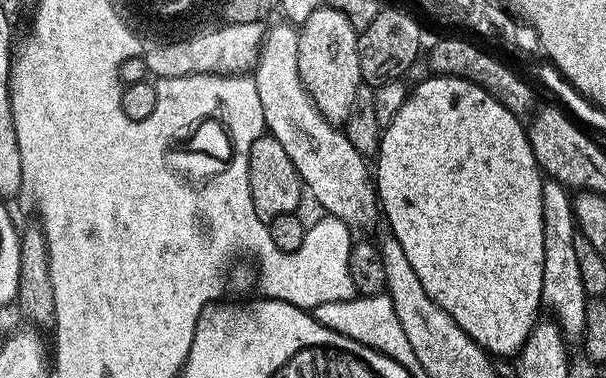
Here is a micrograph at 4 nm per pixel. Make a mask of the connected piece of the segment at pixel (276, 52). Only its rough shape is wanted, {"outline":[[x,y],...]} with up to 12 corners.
{"outline":[[267,29],[254,69],[267,131],[311,199],[353,230],[378,216],[373,169],[319,112],[300,33]]}

